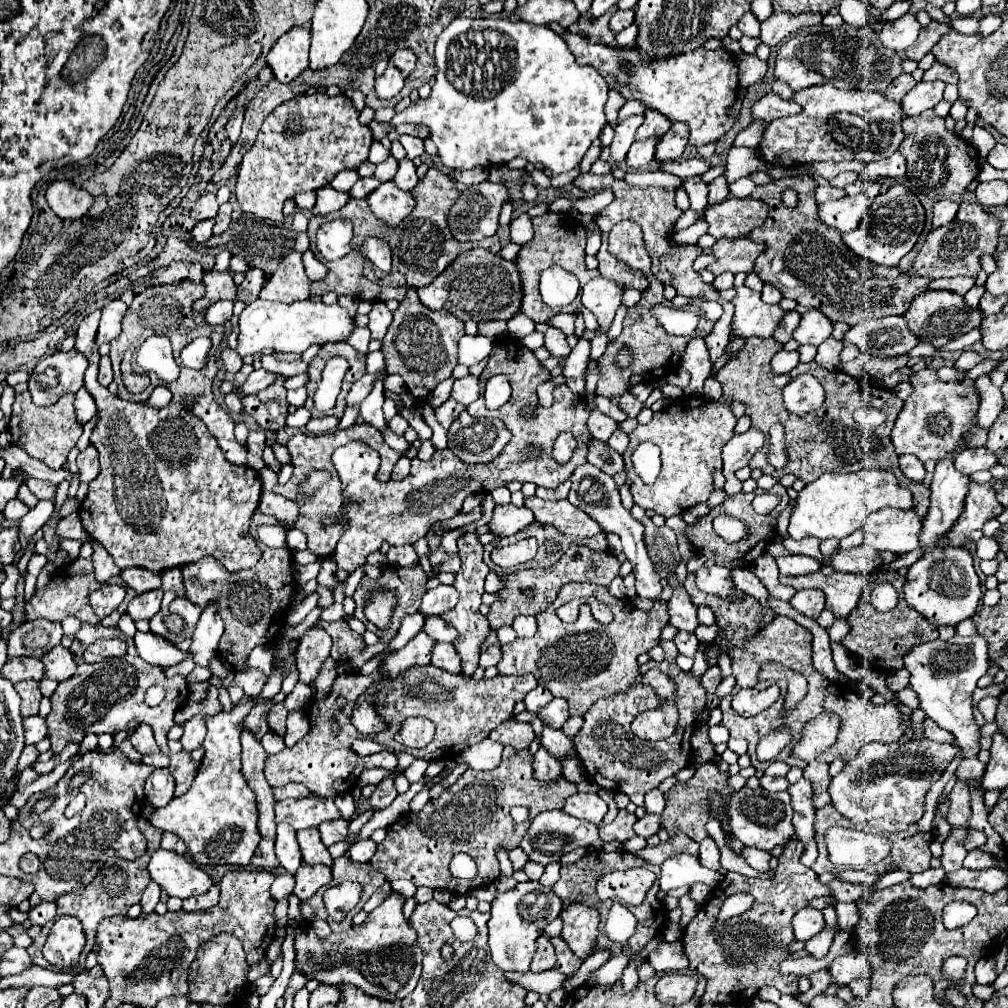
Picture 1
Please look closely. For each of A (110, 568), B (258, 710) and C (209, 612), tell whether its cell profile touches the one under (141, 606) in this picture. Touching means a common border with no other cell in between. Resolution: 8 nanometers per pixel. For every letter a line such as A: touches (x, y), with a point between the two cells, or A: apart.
A: apart
B: apart
C: apart

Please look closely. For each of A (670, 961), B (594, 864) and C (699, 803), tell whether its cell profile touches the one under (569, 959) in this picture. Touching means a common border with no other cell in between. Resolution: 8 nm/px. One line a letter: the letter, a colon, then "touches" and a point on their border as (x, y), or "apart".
A: apart
B: apart
C: apart

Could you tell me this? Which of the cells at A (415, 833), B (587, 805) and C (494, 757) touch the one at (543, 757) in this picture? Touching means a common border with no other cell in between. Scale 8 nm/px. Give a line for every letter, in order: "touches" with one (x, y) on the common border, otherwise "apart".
A: touches (537, 776)
B: apart
C: apart

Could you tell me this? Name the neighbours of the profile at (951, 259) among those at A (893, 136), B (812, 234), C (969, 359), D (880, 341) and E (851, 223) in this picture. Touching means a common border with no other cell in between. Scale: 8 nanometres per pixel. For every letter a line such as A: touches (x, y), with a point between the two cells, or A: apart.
A: apart
B: touches (917, 276)
C: apart
D: apart
E: apart

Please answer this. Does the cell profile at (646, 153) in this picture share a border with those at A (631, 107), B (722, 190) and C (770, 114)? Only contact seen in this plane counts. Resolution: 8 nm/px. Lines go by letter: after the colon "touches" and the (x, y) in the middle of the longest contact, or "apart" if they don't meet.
A: apart
B: apart
C: apart

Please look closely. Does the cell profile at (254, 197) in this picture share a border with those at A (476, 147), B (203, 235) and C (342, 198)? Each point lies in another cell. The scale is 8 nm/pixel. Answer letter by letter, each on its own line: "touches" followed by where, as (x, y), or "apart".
A: touches (371, 132)
B: apart
C: touches (322, 186)

